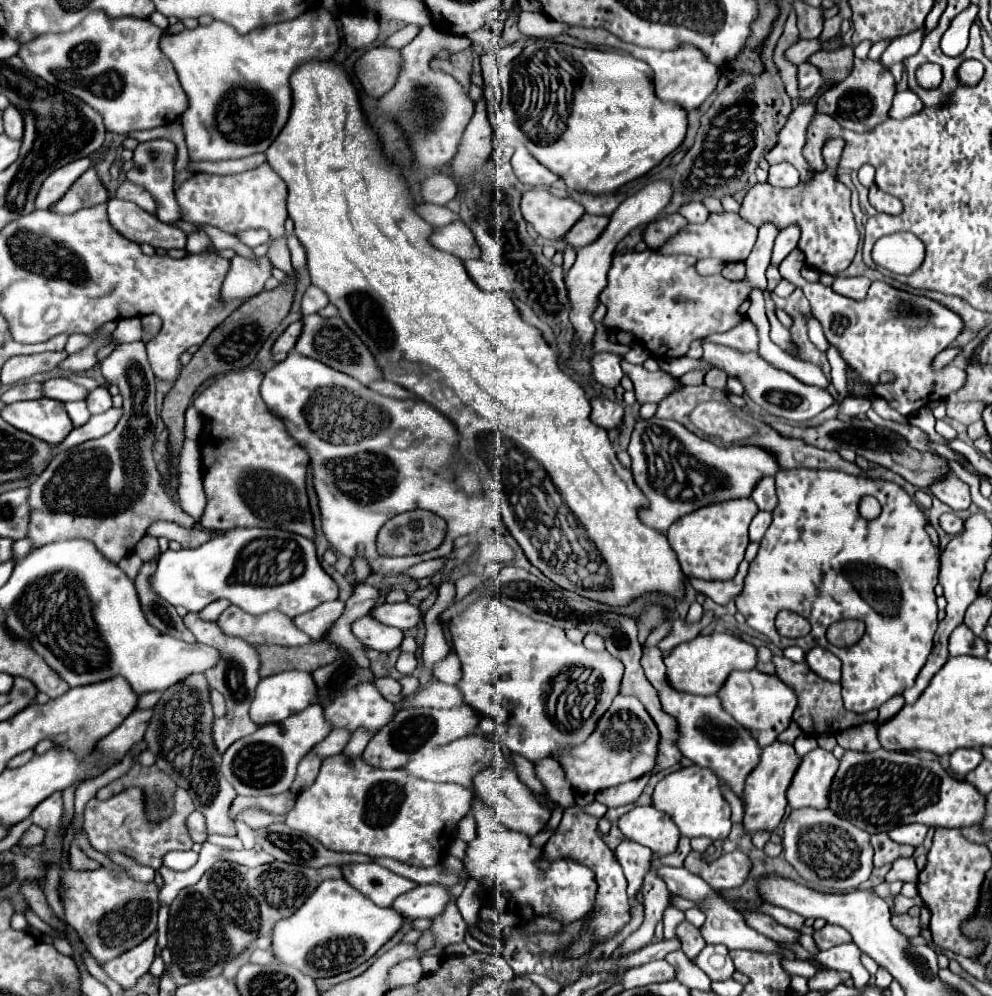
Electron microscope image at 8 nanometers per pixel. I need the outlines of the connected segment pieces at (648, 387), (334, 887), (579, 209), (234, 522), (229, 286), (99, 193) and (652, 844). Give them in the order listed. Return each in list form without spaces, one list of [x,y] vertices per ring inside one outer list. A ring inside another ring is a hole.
[[[623,361],[623,371],[633,381],[635,397],[637,397],[637,403],[641,403],[641,405],[643,403],[659,403],[665,397],[669,397],[673,391],[683,387],[677,377],[671,377],[663,371],[649,373],[641,365],[631,365],[627,361]]]
[[[327,879],[295,915],[275,925],[273,953],[281,963],[297,967],[313,979],[333,977],[371,959],[403,927],[403,921],[399,911],[375,905],[345,879]]]
[[[531,189],[523,193],[521,215],[533,229],[549,239],[563,241],[567,231],[583,217],[585,209],[573,199],[561,199],[547,189]]]
[[[257,369],[231,371],[203,389],[193,407],[205,419],[199,435],[203,489],[207,497],[201,527],[227,531],[231,527],[279,527],[315,537],[307,507],[307,453],[285,433],[283,421],[267,409],[259,395],[263,373]]]
[[[235,255],[231,259],[231,269],[223,281],[221,301],[241,301],[259,295],[263,291],[263,283],[271,277],[271,263],[267,257],[257,257],[255,261]]]
[[[89,169],[87,173],[83,173],[73,187],[55,203],[55,207],[51,205],[51,211],[61,213],[61,215],[69,215],[75,213],[79,209],[85,207],[95,207],[101,203],[109,201],[109,191],[107,187],[101,183],[99,175],[95,169]]]
[[[635,807],[627,811],[617,825],[627,839],[649,847],[657,857],[677,849],[679,827],[655,807]]]

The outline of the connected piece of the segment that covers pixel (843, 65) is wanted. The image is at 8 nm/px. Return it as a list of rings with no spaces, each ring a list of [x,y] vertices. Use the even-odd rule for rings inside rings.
[[[847,45],[847,47],[839,49],[839,51],[833,51],[833,53],[819,51],[809,61],[815,63],[823,71],[825,83],[829,83],[829,81],[839,83],[843,77],[847,77],[851,73],[851,67],[853,67],[853,47]]]

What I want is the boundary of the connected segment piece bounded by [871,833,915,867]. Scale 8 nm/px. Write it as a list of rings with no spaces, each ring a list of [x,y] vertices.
[[[885,833],[871,835],[871,845],[875,849],[875,855],[873,855],[873,865],[875,867],[881,867],[885,863],[893,863],[899,857],[911,857],[913,851],[915,851],[911,845],[893,843],[891,839],[887,839]]]

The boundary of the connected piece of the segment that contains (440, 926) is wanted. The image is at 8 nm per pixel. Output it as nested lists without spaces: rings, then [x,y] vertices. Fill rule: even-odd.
[[[455,903],[447,905],[447,909],[443,911],[441,917],[435,917],[431,931],[435,935],[435,947],[437,949],[445,949],[453,943],[463,941],[463,937],[467,933],[467,925],[465,925]]]

